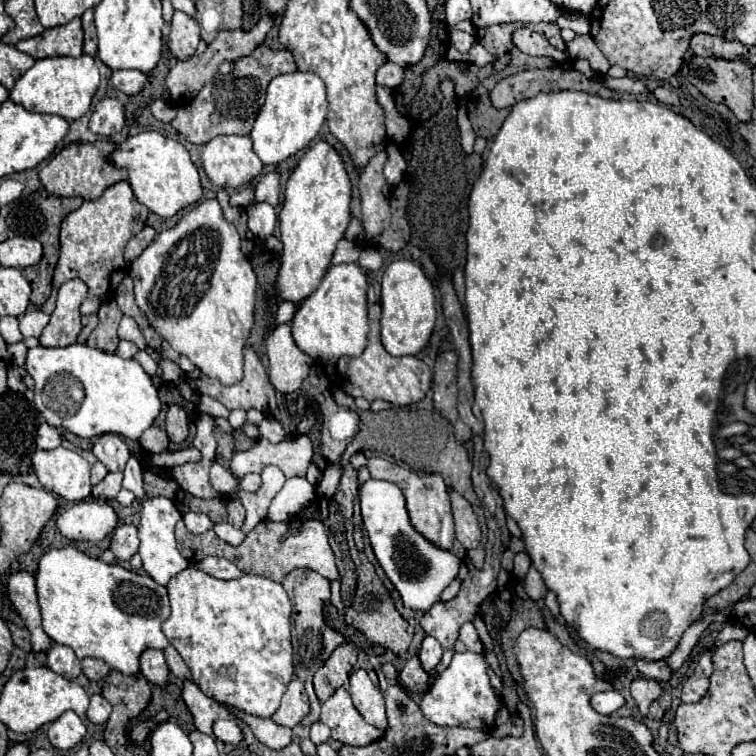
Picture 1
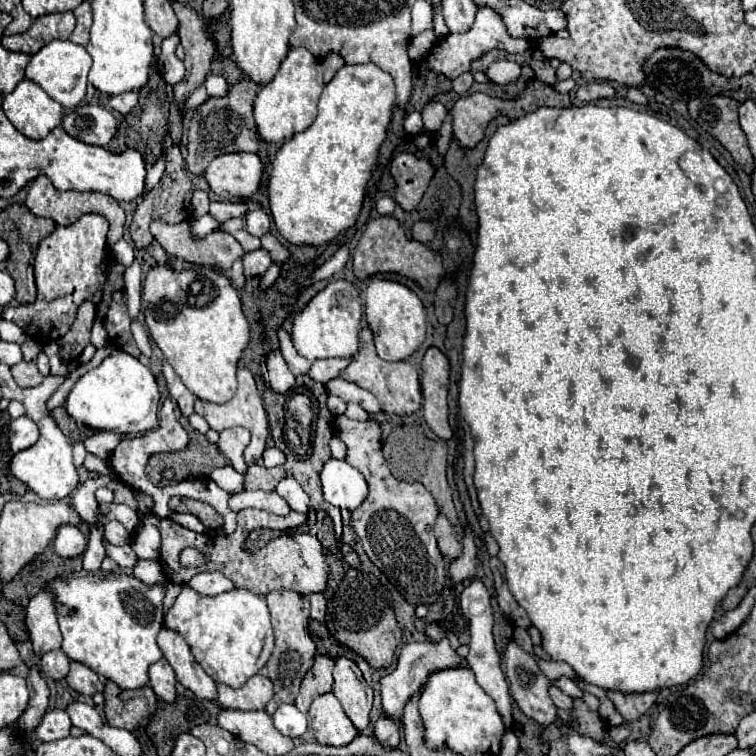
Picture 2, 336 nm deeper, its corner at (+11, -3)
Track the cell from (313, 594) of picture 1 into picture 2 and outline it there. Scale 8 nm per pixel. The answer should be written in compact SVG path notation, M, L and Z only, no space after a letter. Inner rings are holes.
M275 590L267 594L267 604L271 610L271 622L273 622L273 630L275 630L275 650L267 662L269 668L269 680L275 686L275 698L269 702L267 712L273 714L273 710L277 710L277 706L281 704L293 704L295 696L299 694L299 684L305 676L305 672L313 666L315 660L315 644L309 636L309 596L305 594L297 594L293 590Z

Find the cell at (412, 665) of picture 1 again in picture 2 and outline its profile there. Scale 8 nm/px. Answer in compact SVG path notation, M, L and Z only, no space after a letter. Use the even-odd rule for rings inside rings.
M385 714L377 720L375 724L375 738L383 744L383 746L389 746L389 748L395 748L401 740L401 734L399 734L399 722L393 722L393 718L385 718Z

